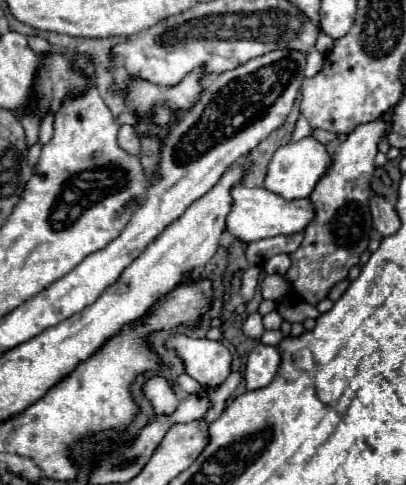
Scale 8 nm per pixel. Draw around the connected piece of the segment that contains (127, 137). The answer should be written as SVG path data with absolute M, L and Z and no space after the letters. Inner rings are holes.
M121 125L121 129L119 129L119 145L131 155L141 153L141 141L139 141L139 135L137 135L133 125Z

